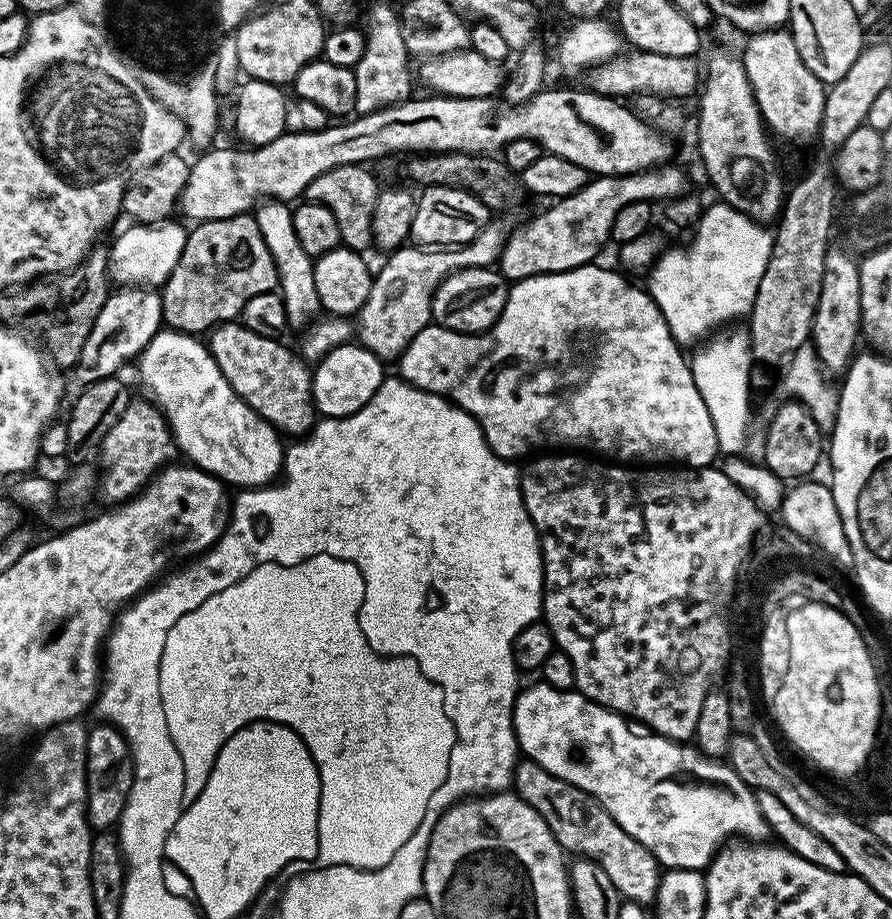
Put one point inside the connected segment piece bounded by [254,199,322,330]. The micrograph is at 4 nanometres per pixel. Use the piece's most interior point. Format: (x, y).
(294, 268)

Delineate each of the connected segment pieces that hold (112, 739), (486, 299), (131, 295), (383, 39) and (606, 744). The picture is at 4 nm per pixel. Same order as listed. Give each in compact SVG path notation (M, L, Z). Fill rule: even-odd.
M107 722L88 728L86 742L86 780L88 786L88 823L96 830L112 830L126 810L126 798L134 786L132 751L121 732Z
M495 267L463 268L451 272L438 286L432 299L432 318L442 328L455 332L484 332L498 322L506 306L510 284Z
M124 286L116 291L109 295L106 306L98 310L98 318L94 318L94 330L90 330L86 346L82 346L78 365L81 385L87 386L107 376L116 376L127 360L135 361L139 357L164 324L159 291L139 286Z
M372 4L369 8L367 5L363 20L364 53L354 69L358 82L356 112L360 114L377 112L389 108L391 104L400 104L413 95L412 80L414 84L413 73L412 76L408 73L410 53L402 38L397 9L395 7L392 9L388 4Z
M537 682L525 692L523 689L512 711L512 725L519 751L527 759L593 796L612 815L614 822L618 822L630 838L642 842L655 856L657 864L665 869L707 869L712 857L725 847L729 838L743 838L748 842L769 839L766 818L762 818L762 810L758 810L756 792L738 778L731 764L704 756L691 743L635 732L633 725L619 712L596 704L579 690L563 692L543 682Z

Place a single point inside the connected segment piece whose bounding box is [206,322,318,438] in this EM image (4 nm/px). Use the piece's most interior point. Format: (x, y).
(276, 383)

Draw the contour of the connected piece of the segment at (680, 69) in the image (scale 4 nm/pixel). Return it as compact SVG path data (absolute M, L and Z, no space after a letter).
M639 50L629 51L627 54L615 56L605 64L591 69L587 73L587 91L596 92L599 96L613 98L635 98L641 94L658 96L661 98L676 98L672 96L692 96L698 92L698 72L696 76L696 60L691 56L670 58L662 54L650 54Z

